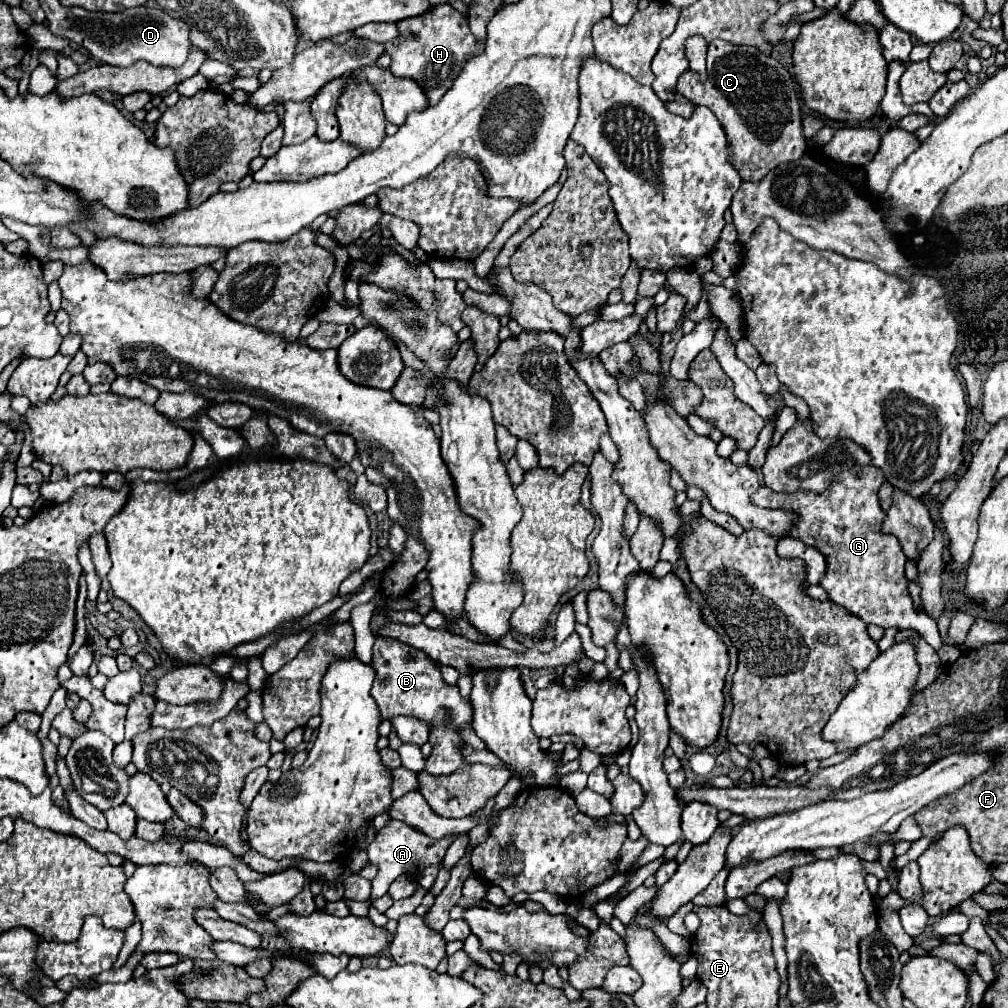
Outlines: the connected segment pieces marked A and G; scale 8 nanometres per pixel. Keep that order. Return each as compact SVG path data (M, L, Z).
M390 819L378 833L376 833L376 839L370 843L370 847L366 849L368 853L368 859L372 865L378 867L378 875L374 877L372 881L372 899L376 897L382 897L390 883L394 879L398 879L400 875L410 875L412 879L418 879L422 875L422 871L430 865L440 865L444 855L446 855L446 849L452 845L452 841L456 839L458 835L446 835L446 839L442 841L436 841L432 837L428 837L426 833L410 827L408 823L404 821L396 821L396 819Z
M872 467L864 469L860 477L852 477L852 473L836 477L836 485L832 485L832 489L826 489L820 495L806 491L776 493L768 487L760 487L754 495L754 501L756 505L790 509L802 515L790 537L798 537L806 545L814 545L820 553L824 553L828 569L820 585L828 591L834 603L842 605L852 615L858 615L860 619L864 619L864 623L896 629L914 629L924 637L924 641L928 641L928 645L940 649L942 637L936 627L936 621L924 615L924 611L914 609L904 577L906 555L900 549L898 537L880 531L886 511L880 507L876 493L882 483L884 473Z

